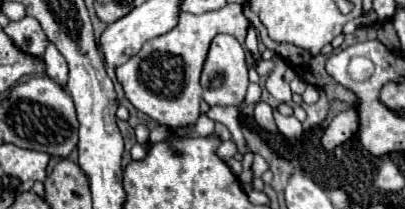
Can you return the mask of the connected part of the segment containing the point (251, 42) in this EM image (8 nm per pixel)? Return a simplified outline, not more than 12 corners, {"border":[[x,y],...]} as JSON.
{"border":[[247,28],[245,48],[257,66],[261,54],[257,50],[257,32]]}

